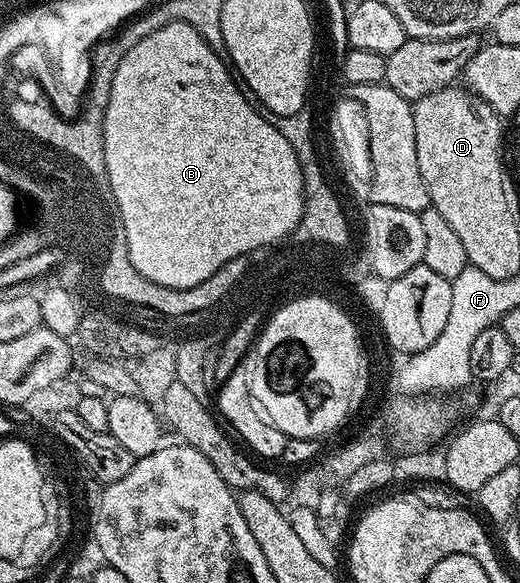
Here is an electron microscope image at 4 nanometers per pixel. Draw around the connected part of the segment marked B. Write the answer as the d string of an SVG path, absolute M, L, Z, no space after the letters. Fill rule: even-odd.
M173 21L160 31L152 31L124 59L120 59L120 67L116 67L116 79L112 79L112 95L108 95L108 111L104 115L104 163L107 165L108 183L114 196L115 207L122 221L124 235L127 239L128 255L133 267L152 283L160 283L164 287L196 287L196 283L204 283L208 275L216 275L224 263L236 259L253 249L264 249L273 246L289 236L301 223L302 217L302 168L296 159L296 151L292 151L292 143L262 118L261 112L250 106L251 98L240 88L239 82L232 78L227 62L217 57L208 47L205 39L188 23Z

